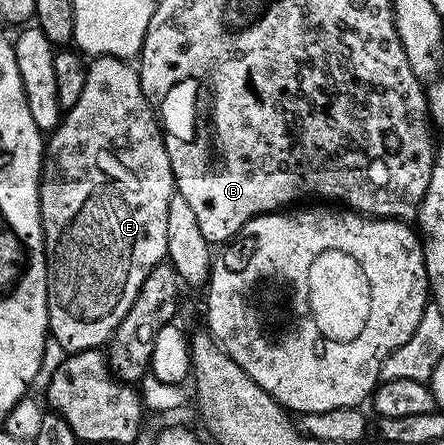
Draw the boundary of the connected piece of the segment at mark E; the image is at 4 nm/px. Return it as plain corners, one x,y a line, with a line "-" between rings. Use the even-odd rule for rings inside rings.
98,56
87,63
85,90
77,100
77,105
66,108
60,118
58,127
50,132
45,143
43,170
39,180
39,212
43,236
47,246
47,326
50,338
56,339
64,349
72,351
93,351
102,348
114,335
117,325
121,325
121,317
129,313
137,293
141,289
145,277
153,268
167,259
167,234
169,233
169,201
177,194
175,189
175,175
169,165
169,153
163,144
163,128
148,103
145,93
141,89
138,70
128,60
115,56

